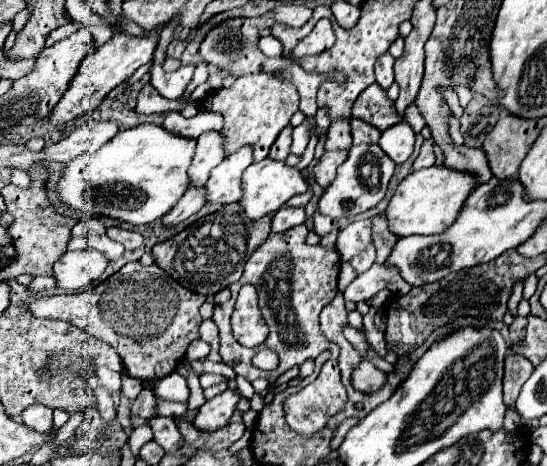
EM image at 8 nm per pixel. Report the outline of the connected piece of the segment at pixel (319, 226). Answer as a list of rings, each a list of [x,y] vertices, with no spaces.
[[[315,210],[313,220],[315,220],[315,232],[321,234],[321,236],[325,236],[325,234],[329,234],[333,228],[337,228],[337,222],[335,222],[333,218],[323,216],[319,210]]]

